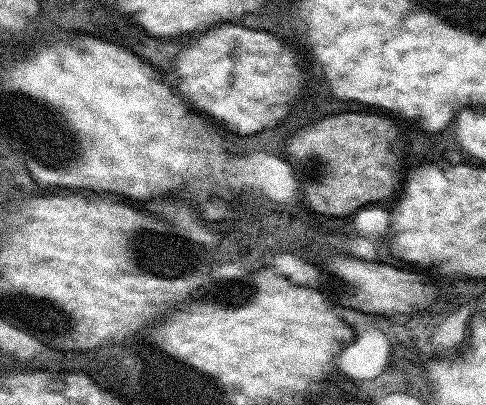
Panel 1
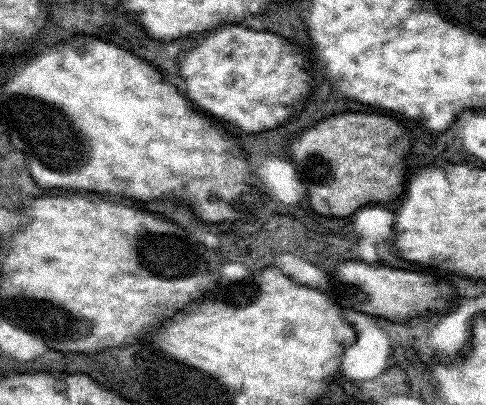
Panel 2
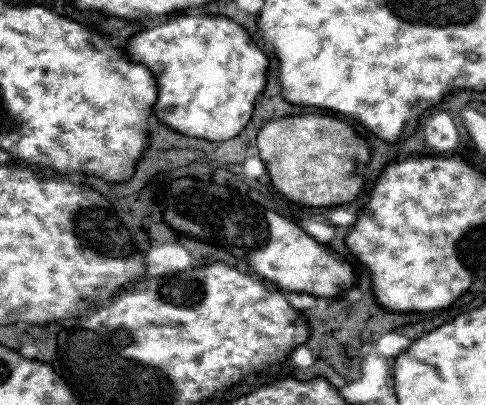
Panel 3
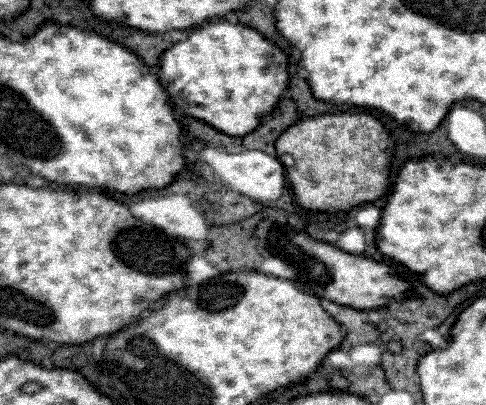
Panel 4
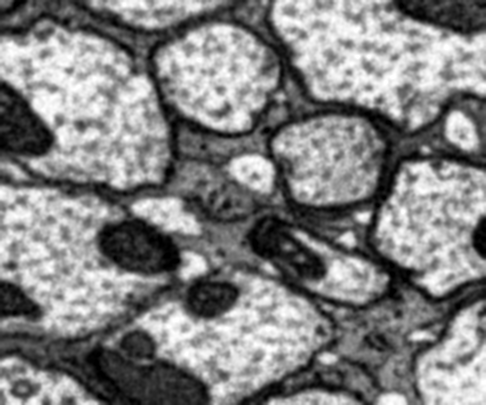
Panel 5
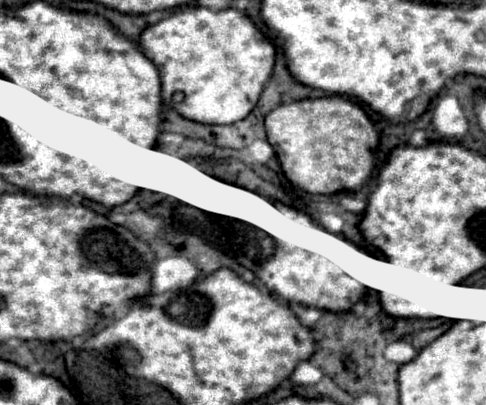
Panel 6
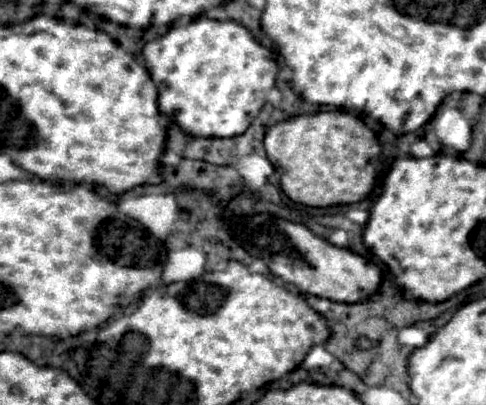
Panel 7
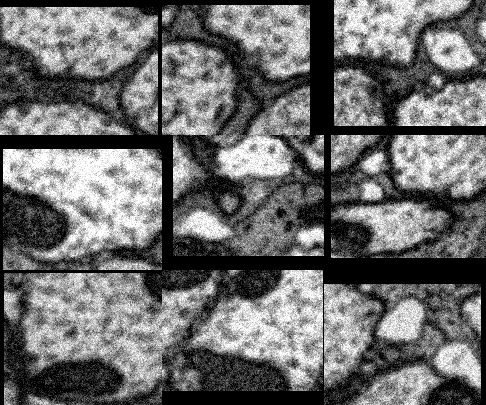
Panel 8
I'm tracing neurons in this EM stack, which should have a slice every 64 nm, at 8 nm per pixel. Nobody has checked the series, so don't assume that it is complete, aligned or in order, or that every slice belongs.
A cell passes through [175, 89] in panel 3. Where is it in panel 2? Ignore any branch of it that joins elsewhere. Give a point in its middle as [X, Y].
[259, 81]

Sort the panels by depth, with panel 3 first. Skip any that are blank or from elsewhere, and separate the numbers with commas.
3, 6, 7, 5, 4, 8, 1, 2

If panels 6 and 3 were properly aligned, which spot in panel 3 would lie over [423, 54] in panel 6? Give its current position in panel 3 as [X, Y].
[422, 74]

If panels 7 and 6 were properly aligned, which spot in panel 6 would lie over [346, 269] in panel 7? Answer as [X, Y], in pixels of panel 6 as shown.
[342, 280]

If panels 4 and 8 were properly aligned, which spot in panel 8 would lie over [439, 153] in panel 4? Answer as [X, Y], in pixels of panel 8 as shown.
[421, 80]

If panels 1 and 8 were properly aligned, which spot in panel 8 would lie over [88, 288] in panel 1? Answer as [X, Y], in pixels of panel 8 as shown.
[129, 337]

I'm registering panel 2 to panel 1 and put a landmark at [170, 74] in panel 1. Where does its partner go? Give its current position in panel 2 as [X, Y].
[170, 74]

